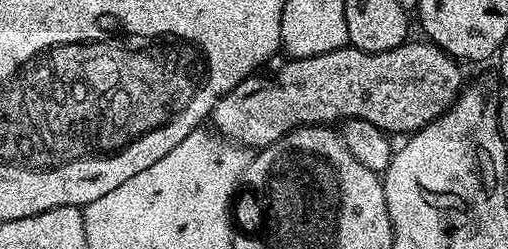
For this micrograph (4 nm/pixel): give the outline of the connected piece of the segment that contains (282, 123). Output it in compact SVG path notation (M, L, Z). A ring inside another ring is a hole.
M408 41L391 51L373 52L344 45L329 53L292 58L287 61L291 63L285 64L272 79L242 79L232 91L219 98L211 110L210 118L231 119L230 138L251 149L265 148L301 127L334 124L334 119L364 119L388 133L420 131L435 119L441 118L455 104L459 92L465 87L463 71L459 68L462 66L446 51L430 42L422 42Z

